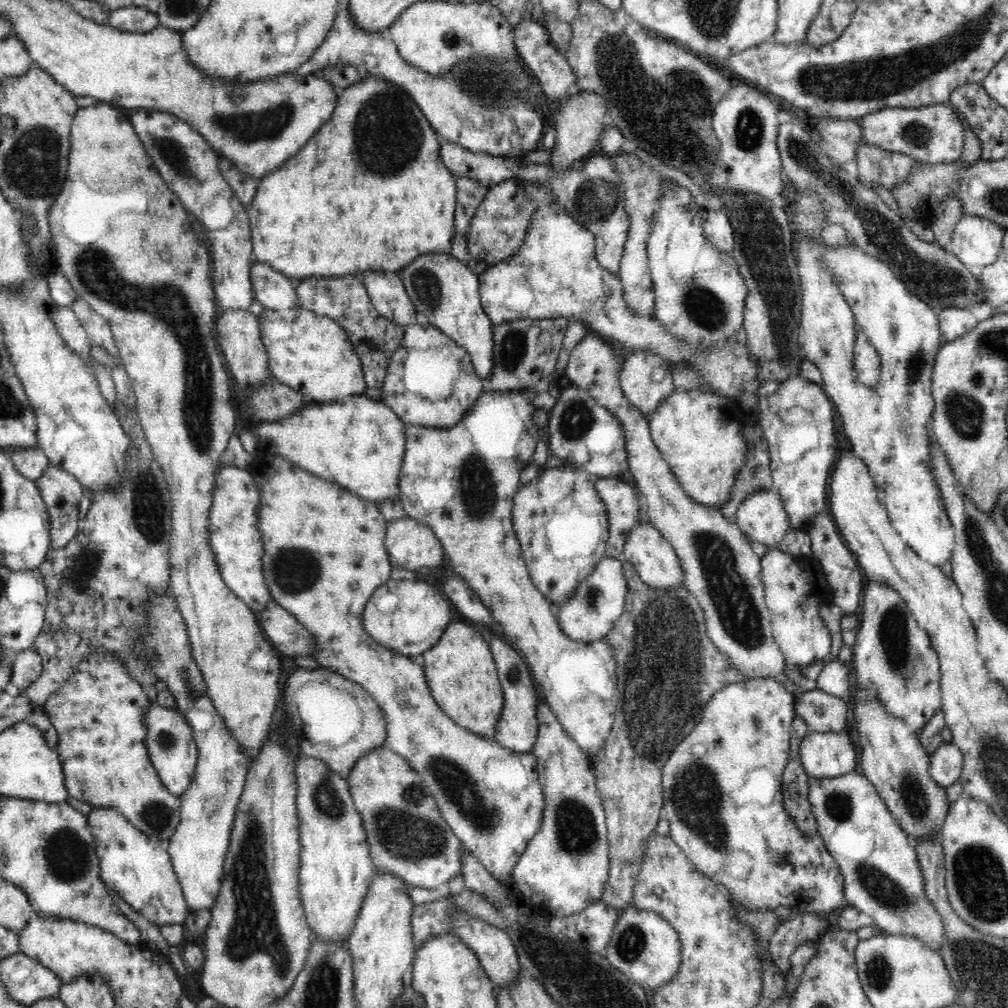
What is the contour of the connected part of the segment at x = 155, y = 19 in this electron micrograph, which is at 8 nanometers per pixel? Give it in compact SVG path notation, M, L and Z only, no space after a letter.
M124 6L114 10L109 19L109 26L127 32L152 32L161 26L159 17L146 8Z

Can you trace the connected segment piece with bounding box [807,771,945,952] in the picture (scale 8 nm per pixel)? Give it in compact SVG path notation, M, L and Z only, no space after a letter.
M856 771L834 778L810 777L807 783L809 803L817 822L819 837L838 863L841 875L845 879L845 904L870 915L877 932L916 937L924 941L930 949L940 952L945 941L942 917L926 896L915 847L909 843L909 837L898 826L897 820L894 820L877 788Z

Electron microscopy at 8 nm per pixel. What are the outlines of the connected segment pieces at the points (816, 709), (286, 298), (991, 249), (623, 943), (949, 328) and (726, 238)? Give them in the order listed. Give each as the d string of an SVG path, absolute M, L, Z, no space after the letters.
M818 688L796 692L796 716L806 721L809 732L840 732L846 727L848 703Z
M254 260L250 268L254 296L269 310L290 310L298 304L295 282L269 264Z
M964 215L954 228L952 254L976 271L998 258L1005 232L1005 227L987 218Z
M630 904L624 913L618 916L614 926L614 934L606 948L606 958L620 973L624 974L632 983L647 990L649 993L669 984L678 975L682 965L682 943L678 938L678 931L670 926L666 919L662 919L658 913L649 910L640 910Z
M936 308L940 332L947 342L952 342L974 330L979 322L968 308Z
M701 208L699 215L702 217L701 227L704 236L718 250L732 254L735 236L728 215L723 210L712 211L704 208Z

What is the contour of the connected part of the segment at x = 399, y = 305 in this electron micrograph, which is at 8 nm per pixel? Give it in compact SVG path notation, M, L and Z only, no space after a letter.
M365 271L360 279L381 315L391 318L402 327L416 318L416 307L398 273Z

